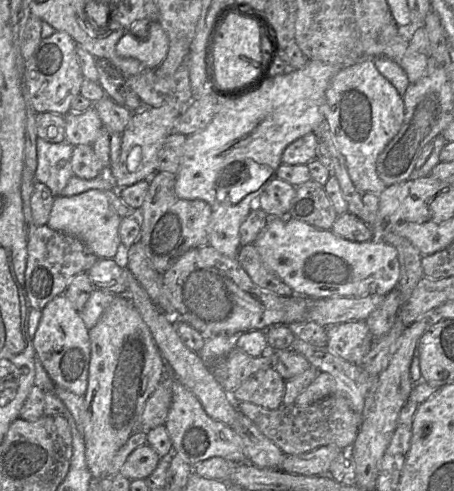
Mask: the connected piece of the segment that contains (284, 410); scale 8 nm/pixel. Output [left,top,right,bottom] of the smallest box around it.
[235,392,363,455]

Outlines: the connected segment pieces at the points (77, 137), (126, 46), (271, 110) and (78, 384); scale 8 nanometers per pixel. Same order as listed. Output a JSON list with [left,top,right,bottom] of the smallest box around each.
[[65,105,103,147],[116,21,170,69],[175,60,343,258],[32,294,90,396]]

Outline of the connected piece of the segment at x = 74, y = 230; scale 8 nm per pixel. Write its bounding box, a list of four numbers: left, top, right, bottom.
[49,189,123,259]

